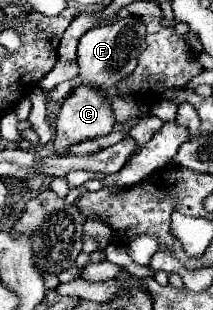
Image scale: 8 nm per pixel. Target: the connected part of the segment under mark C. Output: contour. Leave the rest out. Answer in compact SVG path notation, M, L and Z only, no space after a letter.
M78 86L62 104L60 114L56 118L56 138L54 138L54 150L56 154L68 154L70 146L82 140L92 140L92 138L102 138L110 134L114 128L114 118L112 118L112 108L110 100L104 98L104 94L88 88L88 86Z

